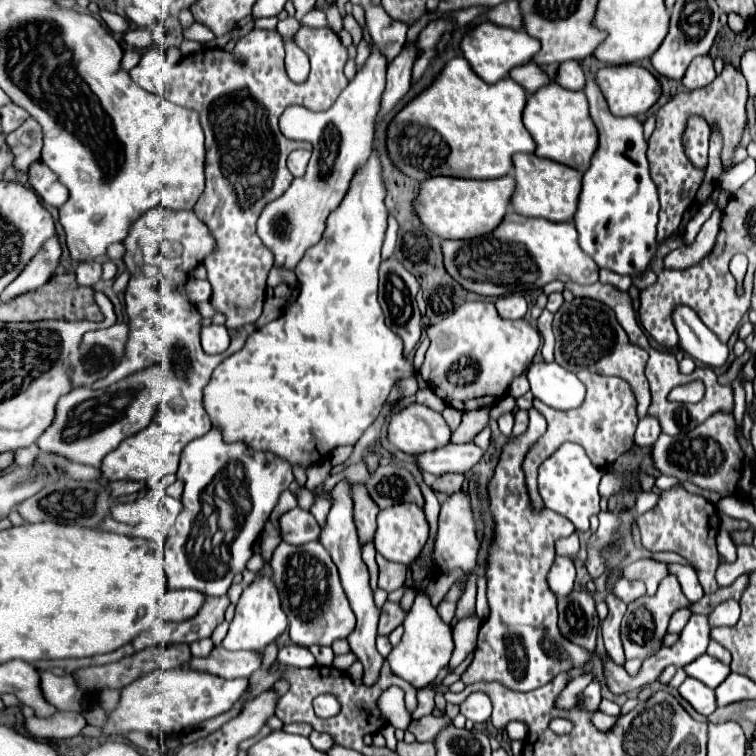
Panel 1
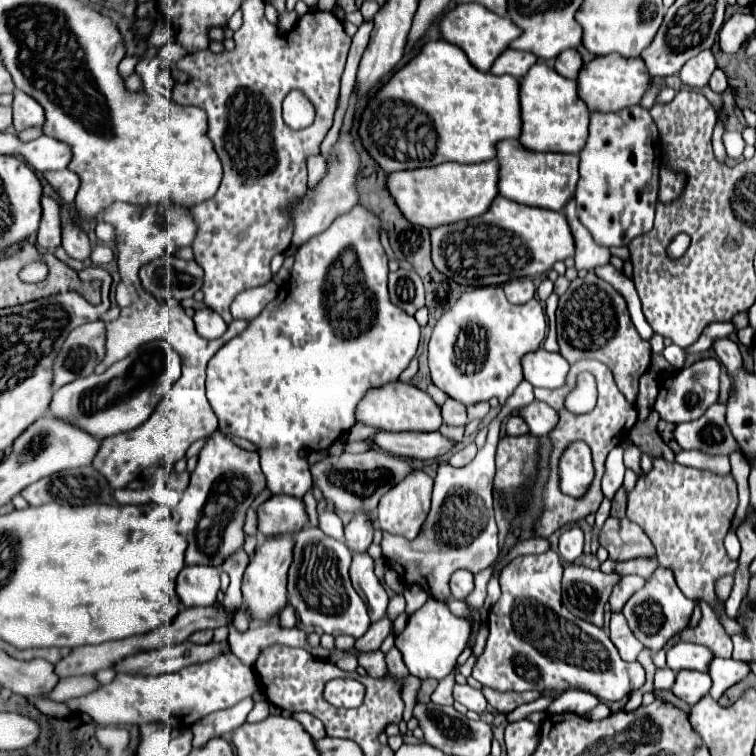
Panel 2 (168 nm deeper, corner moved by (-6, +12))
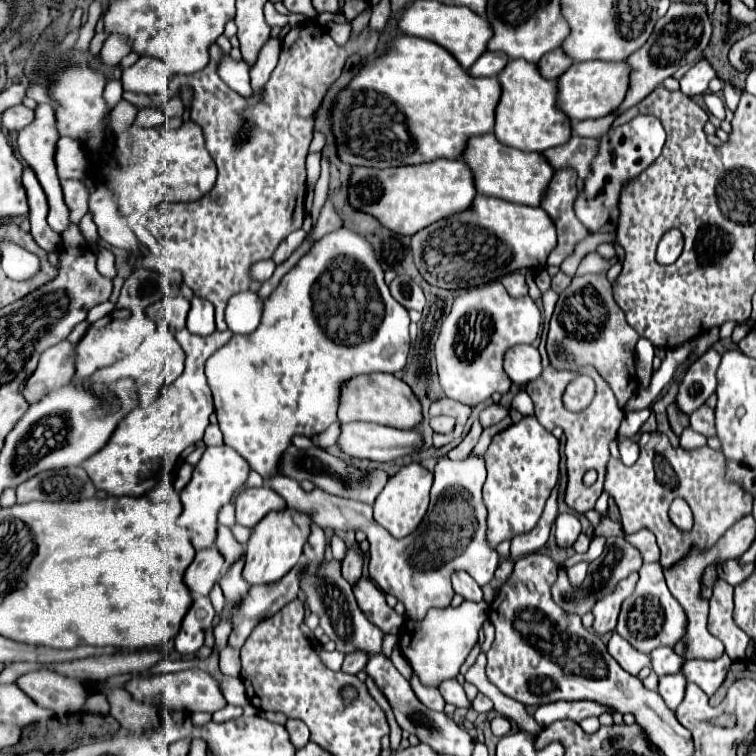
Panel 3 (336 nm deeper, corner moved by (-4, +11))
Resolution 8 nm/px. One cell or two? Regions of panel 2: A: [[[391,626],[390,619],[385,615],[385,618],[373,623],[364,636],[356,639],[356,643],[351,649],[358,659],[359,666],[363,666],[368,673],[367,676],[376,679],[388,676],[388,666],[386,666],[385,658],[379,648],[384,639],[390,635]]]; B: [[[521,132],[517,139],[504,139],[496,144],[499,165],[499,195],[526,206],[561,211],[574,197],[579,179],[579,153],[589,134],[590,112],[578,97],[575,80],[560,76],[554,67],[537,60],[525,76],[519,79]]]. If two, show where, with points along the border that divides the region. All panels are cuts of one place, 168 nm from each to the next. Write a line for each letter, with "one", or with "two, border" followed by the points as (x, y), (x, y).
A: two, border (353, 649), (358, 652), (379, 649)
B: two, border (518, 139), (524, 147), (534, 151), (558, 151), (578, 154)

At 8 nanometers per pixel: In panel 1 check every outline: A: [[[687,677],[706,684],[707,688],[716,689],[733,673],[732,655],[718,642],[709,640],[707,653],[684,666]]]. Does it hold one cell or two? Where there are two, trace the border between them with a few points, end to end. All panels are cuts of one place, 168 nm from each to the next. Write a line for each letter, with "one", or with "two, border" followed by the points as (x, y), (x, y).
A: two, border (707, 653), (719, 659), (731, 665)

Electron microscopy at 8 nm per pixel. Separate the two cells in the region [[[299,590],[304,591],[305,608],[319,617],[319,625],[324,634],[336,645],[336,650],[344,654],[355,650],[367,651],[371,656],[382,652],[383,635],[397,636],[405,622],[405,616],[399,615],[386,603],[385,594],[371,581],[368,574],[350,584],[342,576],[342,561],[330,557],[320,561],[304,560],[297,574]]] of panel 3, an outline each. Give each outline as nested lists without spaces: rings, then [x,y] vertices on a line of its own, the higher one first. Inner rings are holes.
[[[330,557],[320,561],[304,560],[297,574],[299,590],[304,591],[305,608],[309,613],[319,617],[319,625],[324,629],[324,634],[336,645],[336,650],[344,654],[353,653],[355,650],[367,651],[371,656],[382,652],[383,631],[376,627],[362,613],[356,602],[353,584],[342,576],[342,561]]]
[[[368,574],[353,582],[353,592],[362,613],[385,634],[397,636],[405,622],[405,616],[399,615],[386,603],[385,594],[371,581]]]

